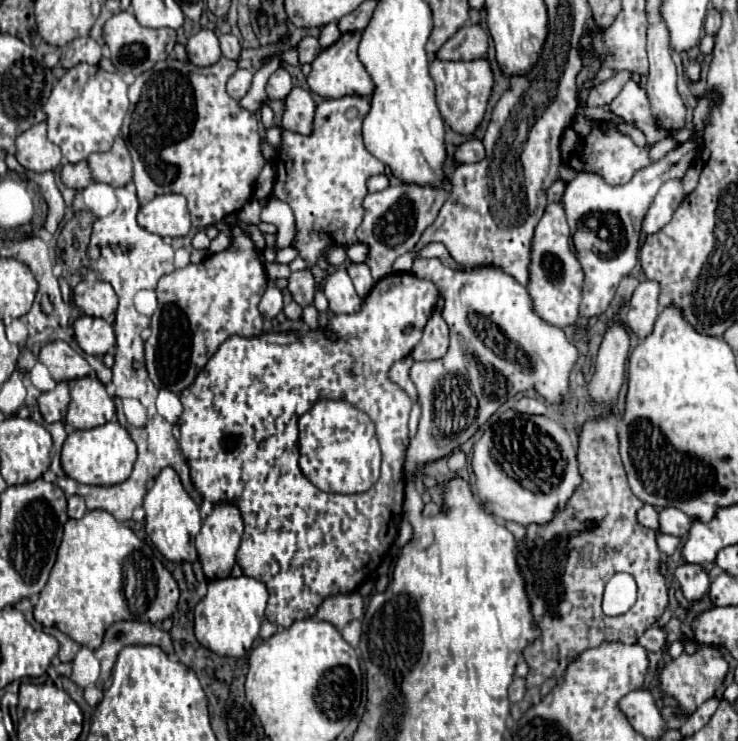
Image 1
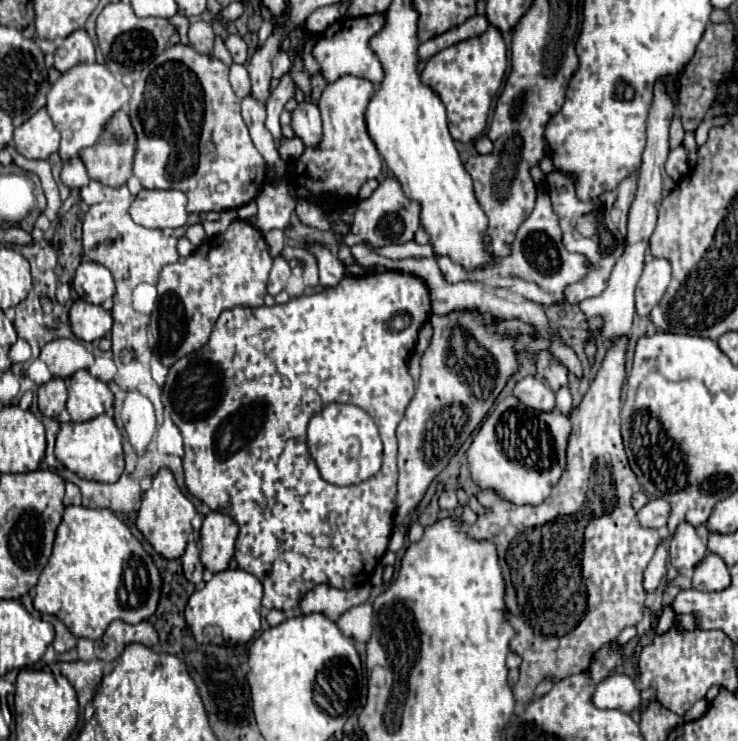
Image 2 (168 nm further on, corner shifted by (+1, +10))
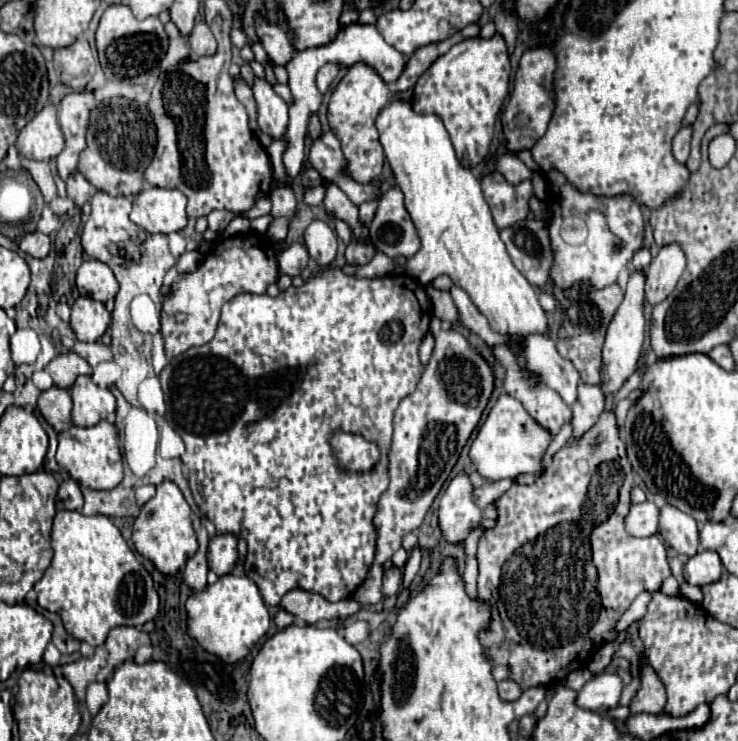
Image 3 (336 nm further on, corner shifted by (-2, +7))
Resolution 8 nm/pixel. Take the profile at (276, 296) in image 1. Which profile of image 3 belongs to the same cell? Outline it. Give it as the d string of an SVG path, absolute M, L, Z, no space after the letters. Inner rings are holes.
M293 243L289 249L279 253L279 269L289 277L299 275L307 265L309 265L309 255L303 243Z

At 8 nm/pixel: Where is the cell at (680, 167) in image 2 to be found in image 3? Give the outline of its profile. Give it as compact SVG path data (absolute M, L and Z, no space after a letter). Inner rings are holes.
M685 125L679 129L679 133L675 135L673 139L673 155L677 161L685 163L687 157L689 157L689 143L691 143L691 133L693 133L693 127L691 125Z

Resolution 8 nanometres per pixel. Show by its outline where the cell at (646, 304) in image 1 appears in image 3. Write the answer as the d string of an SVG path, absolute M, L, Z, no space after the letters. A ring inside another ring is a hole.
M669 243L667 247L661 247L647 267L645 299L651 305L661 303L675 289L681 273L685 271L685 265L687 259L679 243Z

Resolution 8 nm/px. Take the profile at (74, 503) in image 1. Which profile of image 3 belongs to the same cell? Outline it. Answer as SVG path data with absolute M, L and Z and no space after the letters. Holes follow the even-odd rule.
M69 481L69 483L59 485L55 507L57 509L75 509L75 511L79 511L83 507L83 495L81 495L77 481Z

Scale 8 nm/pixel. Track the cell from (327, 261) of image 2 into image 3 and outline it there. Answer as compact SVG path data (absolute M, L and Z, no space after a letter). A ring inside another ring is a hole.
M313 221L305 229L305 247L317 265L327 267L337 253L337 235L325 221Z

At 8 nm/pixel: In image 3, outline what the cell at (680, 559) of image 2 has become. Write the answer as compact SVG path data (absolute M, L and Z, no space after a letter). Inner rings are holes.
M663 505L659 509L659 535L671 545L677 553L687 557L695 555L699 549L699 529L697 521L677 507Z

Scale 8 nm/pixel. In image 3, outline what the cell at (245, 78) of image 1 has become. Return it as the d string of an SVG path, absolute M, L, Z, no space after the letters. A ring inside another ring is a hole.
M237 79L237 81L235 81L235 95L237 95L237 99L239 99L239 101L245 105L245 109L247 109L247 115L249 115L249 127L257 133L257 119L255 119L257 111L255 111L253 91L245 85L243 79Z

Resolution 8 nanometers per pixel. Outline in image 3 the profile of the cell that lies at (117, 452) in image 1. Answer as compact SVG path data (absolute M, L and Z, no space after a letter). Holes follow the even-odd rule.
M101 421L93 427L77 427L71 425L67 431L59 433L57 447L57 463L69 471L69 475L83 487L91 489L111 489L119 485L123 479L123 457L117 443L115 425Z

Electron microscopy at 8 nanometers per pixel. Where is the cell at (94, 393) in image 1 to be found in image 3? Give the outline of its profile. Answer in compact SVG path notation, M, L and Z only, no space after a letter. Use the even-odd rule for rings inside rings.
M79 377L71 387L73 423L79 427L97 425L103 419L115 421L115 397L109 389L101 389L91 377Z

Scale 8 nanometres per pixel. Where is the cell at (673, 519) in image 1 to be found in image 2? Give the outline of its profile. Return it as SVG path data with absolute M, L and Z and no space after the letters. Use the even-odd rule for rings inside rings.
M654 498L642 510L638 510L638 520L644 528L666 526L668 516L670 516L670 508L668 508L668 502L662 500L662 498Z

